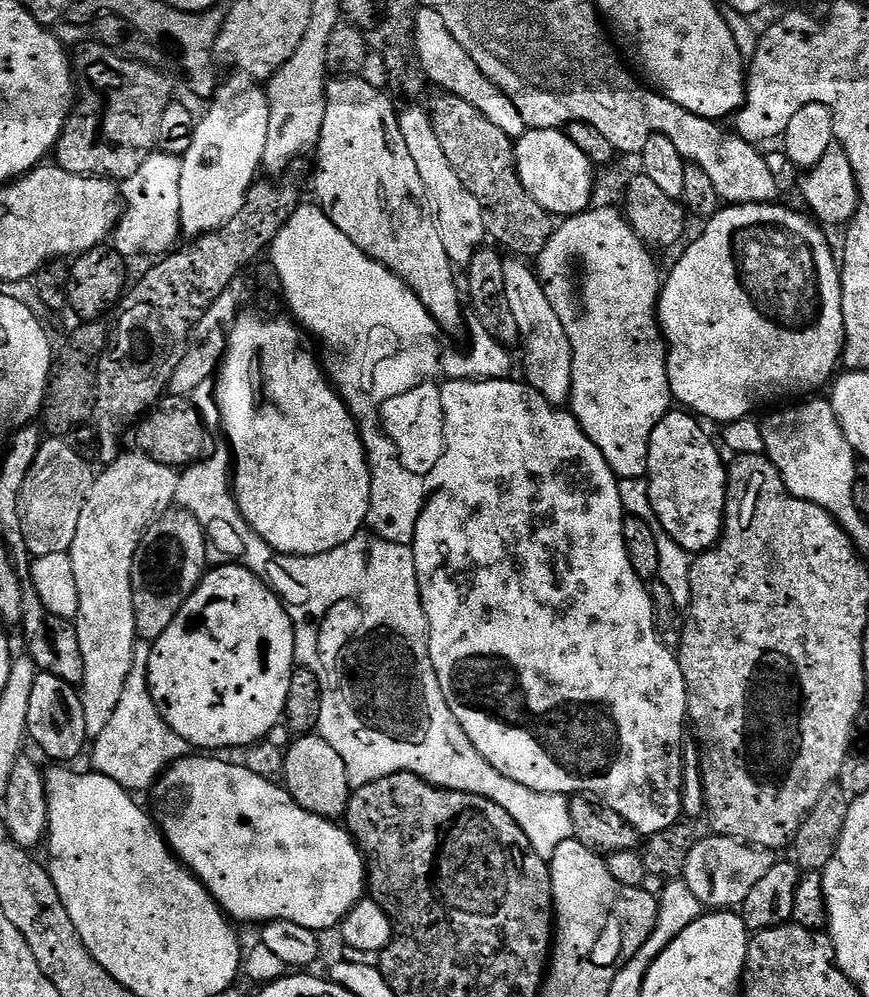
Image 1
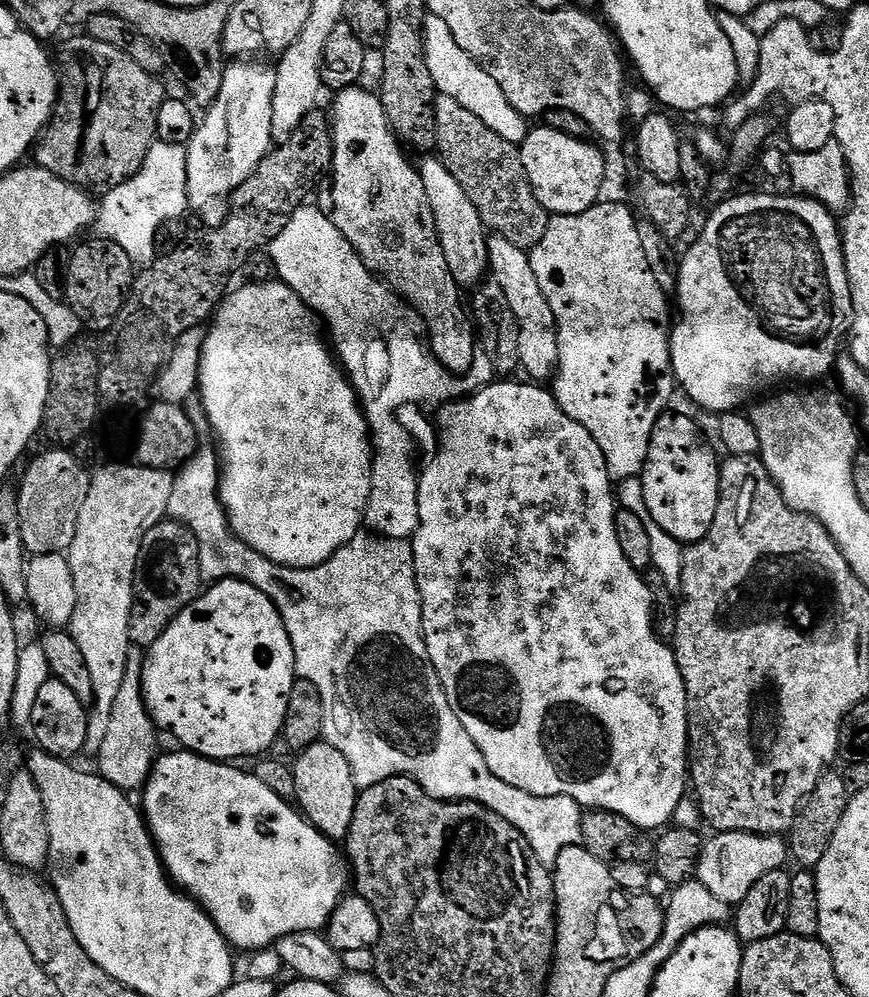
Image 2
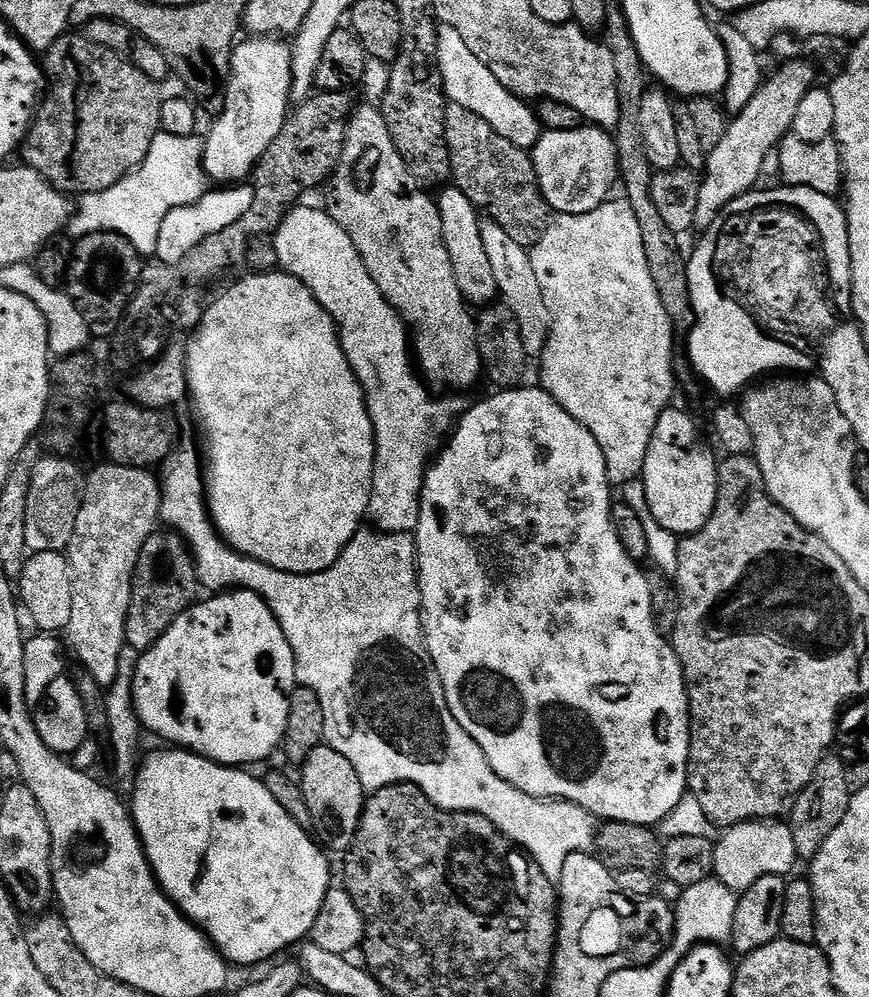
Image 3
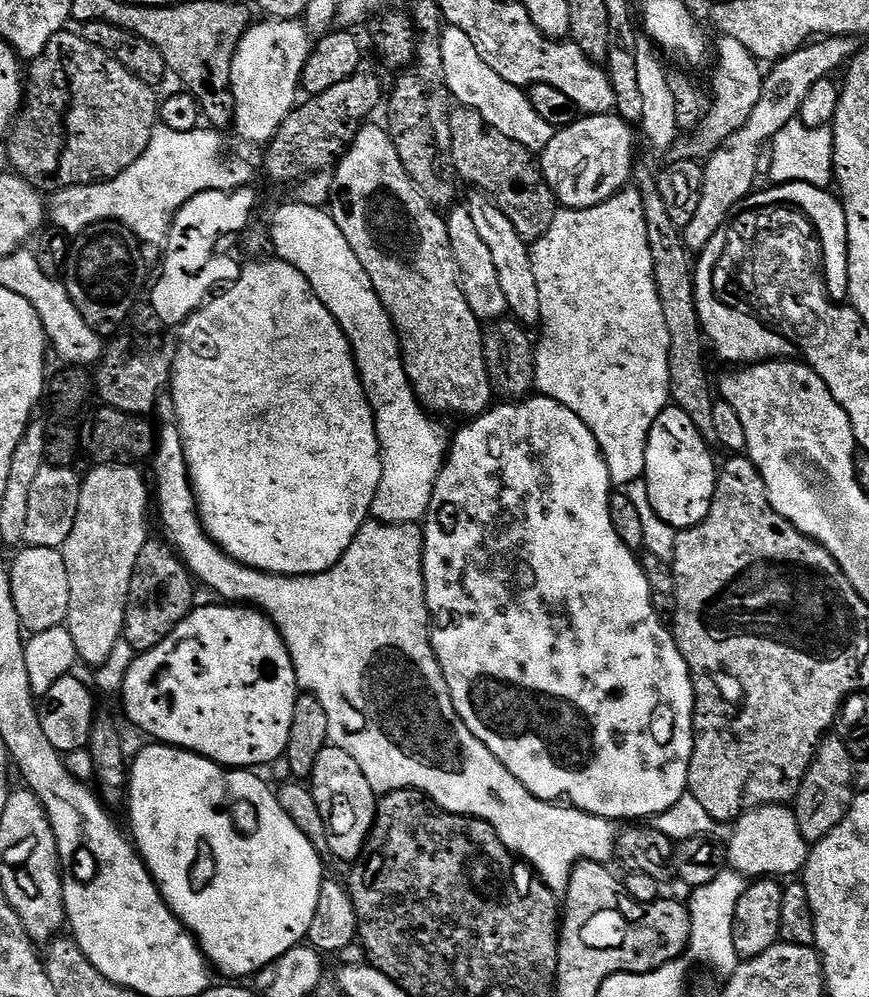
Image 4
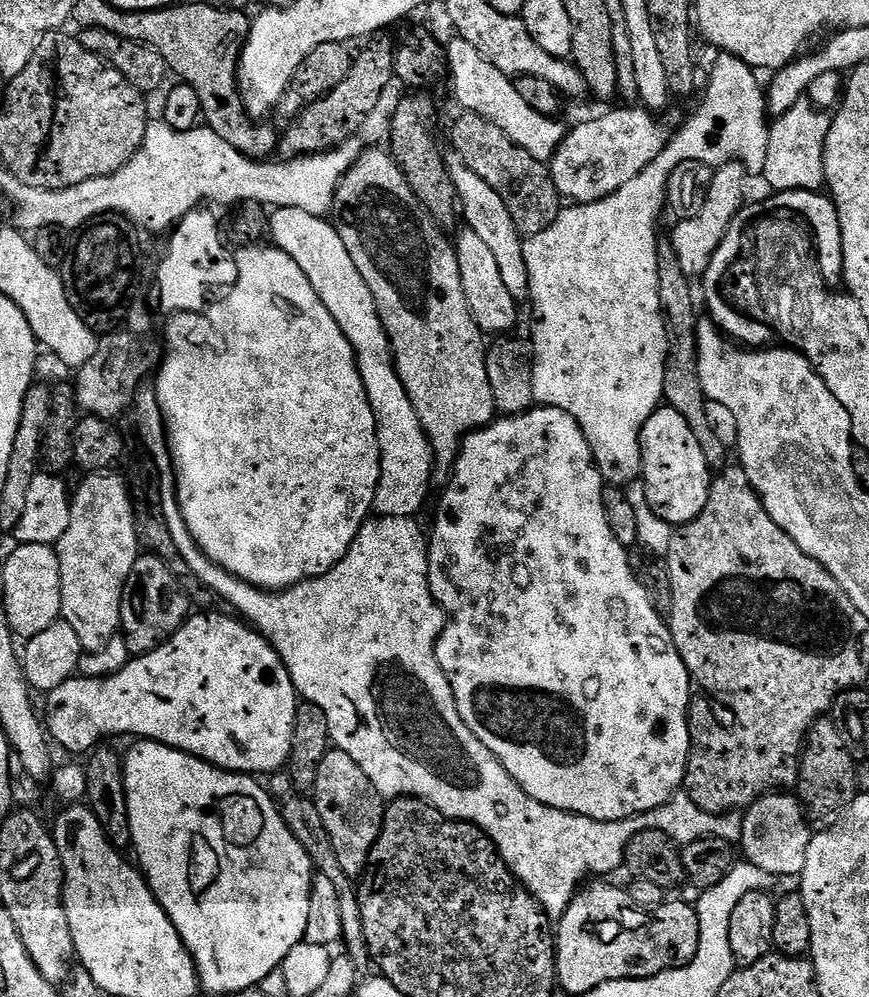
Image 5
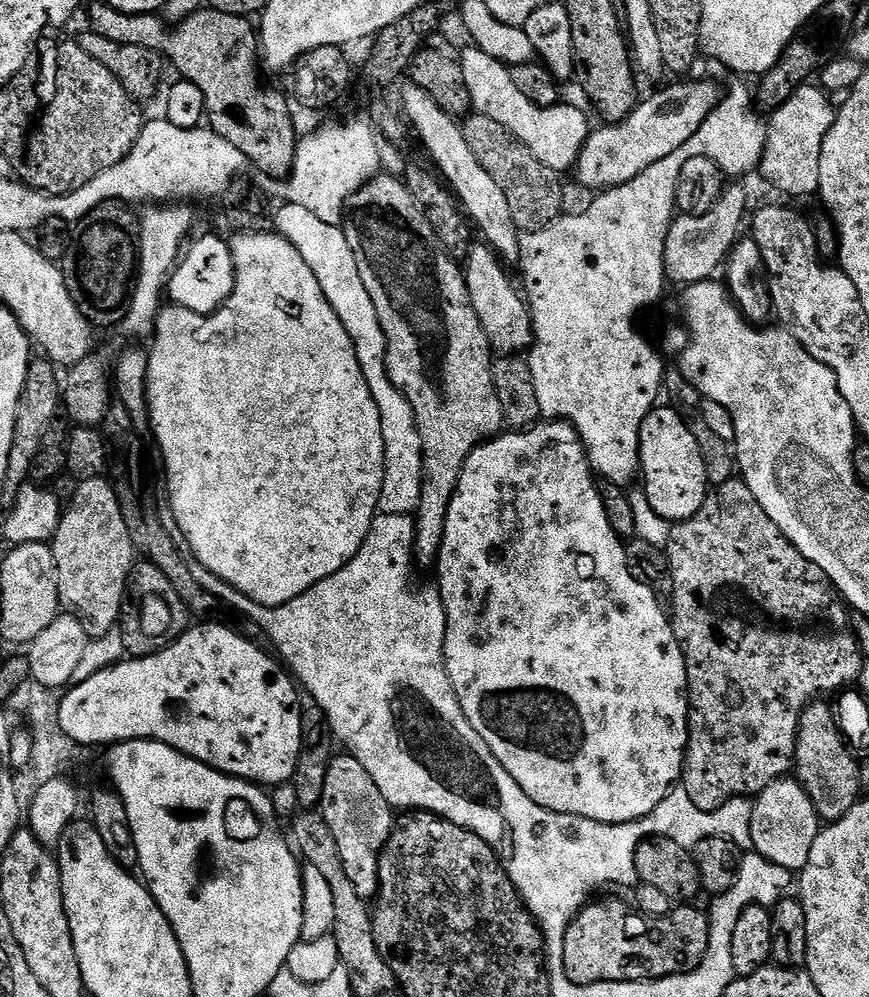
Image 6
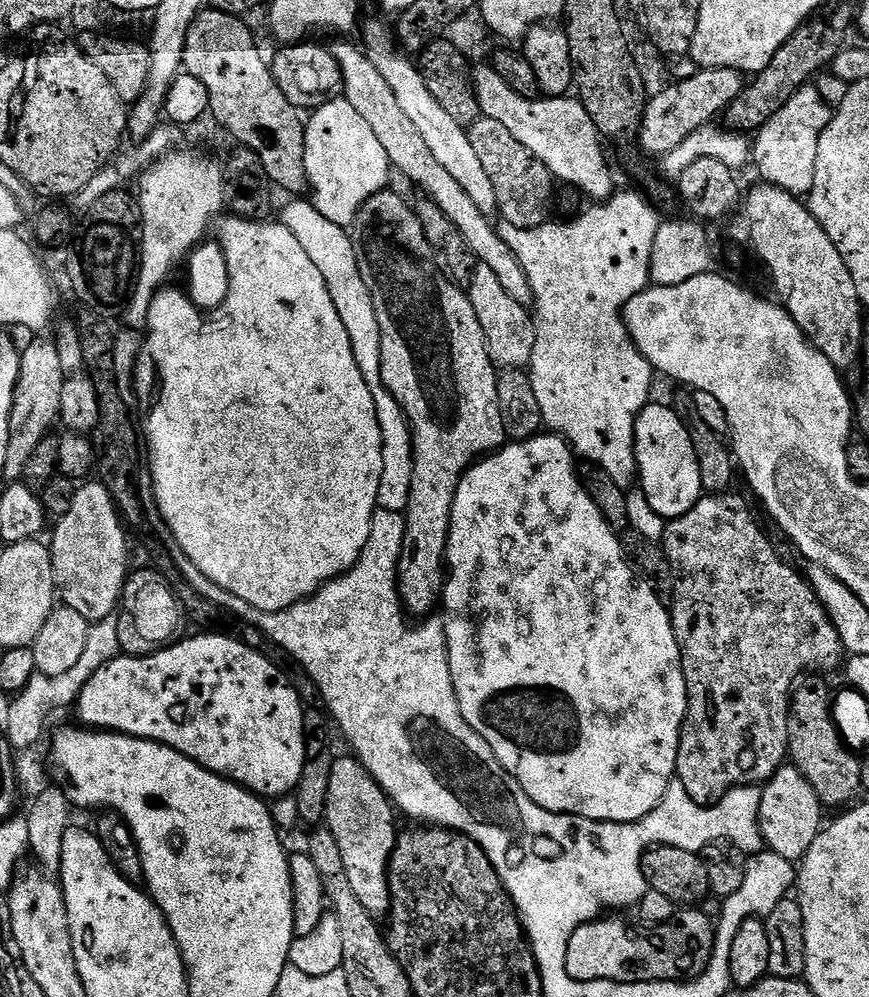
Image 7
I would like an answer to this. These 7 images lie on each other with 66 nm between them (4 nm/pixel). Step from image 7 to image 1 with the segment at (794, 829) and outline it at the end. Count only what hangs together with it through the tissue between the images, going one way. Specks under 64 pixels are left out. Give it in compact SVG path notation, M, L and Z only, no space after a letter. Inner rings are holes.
M708 834L705 840L704 837L697 839L696 845L690 850L690 858L686 858L682 881L705 909L736 910L743 905L746 894L750 894L750 889L770 871L770 866L773 863L774 856L771 851L753 848L752 845L745 844L729 836Z

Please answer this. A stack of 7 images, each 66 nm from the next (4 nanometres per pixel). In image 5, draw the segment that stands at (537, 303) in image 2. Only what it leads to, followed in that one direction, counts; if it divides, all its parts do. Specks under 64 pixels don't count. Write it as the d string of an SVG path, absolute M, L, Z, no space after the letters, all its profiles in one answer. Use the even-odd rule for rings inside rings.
M454 150L445 155L444 164L450 170L450 179L454 181L454 190L458 190L463 223L470 230L474 230L474 234L479 234L484 245L494 254L506 290L510 290L510 294L517 302L527 301L530 274L526 270L525 237L521 236L519 230L515 228L506 203L502 200L502 194L498 194L498 190L494 190L494 186L490 186L490 182L478 178L478 174L474 174L474 170L470 170L470 166L466 166L466 162L462 162L462 158Z

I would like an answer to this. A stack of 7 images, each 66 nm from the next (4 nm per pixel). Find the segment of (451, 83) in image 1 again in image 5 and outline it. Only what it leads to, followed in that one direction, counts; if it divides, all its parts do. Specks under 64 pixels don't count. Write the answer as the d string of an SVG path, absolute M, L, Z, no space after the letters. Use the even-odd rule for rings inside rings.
M459 38L447 41L446 55L448 58L448 70L452 88L456 91L456 100L463 111L473 112L482 118L486 118L502 134L506 134L526 154L530 154L535 160L551 161L552 155L560 149L560 143L564 141L566 128L559 123L559 119L543 116L534 110L534 106L526 106L526 101L518 95L515 83L502 70L495 68L470 42Z

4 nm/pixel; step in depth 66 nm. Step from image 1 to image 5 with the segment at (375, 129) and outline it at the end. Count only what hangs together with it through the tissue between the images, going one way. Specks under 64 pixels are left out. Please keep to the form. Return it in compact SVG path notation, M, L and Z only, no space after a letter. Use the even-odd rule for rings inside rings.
M380 148L364 150L344 175L336 187L330 220L336 225L346 250L350 250L350 258L354 258L358 274L362 274L362 282L366 282L370 294L374 294L378 318L382 318L392 347L392 362L410 398L410 406L414 406L420 429L428 437L435 471L451 473L464 437L491 424L498 416L494 390L490 390L490 378L486 378L486 336L478 322L474 322L470 306L466 306L453 241L444 237L447 236L445 229L433 220L422 202L418 202L402 170L392 159L391 151L384 149L383 152Z

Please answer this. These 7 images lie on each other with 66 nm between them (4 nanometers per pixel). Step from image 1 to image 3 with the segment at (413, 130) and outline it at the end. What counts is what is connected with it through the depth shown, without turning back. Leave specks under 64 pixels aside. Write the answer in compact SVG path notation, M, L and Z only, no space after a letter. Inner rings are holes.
M455 186L445 187L441 192L444 193L438 196L436 208L442 218L442 238L450 254L450 266L454 266L454 282L458 282L458 290L469 305L487 306L497 299L498 282L494 282L490 257L486 254L486 246L482 246L481 213Z

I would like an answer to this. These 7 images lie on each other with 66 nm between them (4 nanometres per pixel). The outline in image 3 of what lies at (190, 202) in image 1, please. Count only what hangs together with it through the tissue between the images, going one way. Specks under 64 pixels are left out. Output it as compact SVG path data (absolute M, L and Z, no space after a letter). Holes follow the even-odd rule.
M280 38L247 39L241 39L232 49L232 66L222 92L224 109L213 122L208 140L206 136L203 141L204 175L209 181L217 180L220 186L235 185L255 169L290 115L291 47Z

